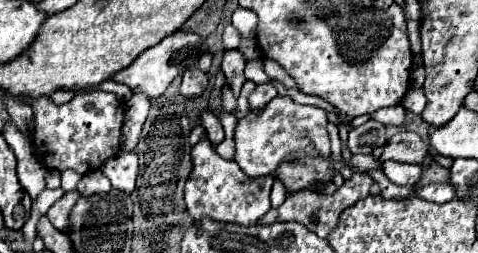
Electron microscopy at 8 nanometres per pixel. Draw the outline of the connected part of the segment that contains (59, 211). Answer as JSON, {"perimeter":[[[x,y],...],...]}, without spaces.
{"perimeter":[[[77,191],[65,193],[65,195],[63,195],[59,201],[55,201],[55,203],[51,205],[51,209],[47,211],[47,217],[51,219],[53,227],[59,229],[59,231],[63,231],[65,235],[71,235],[71,219],[69,219],[69,215],[71,215],[71,209],[75,207],[75,201],[77,201],[79,197],[81,197],[81,195],[79,195]]]}

